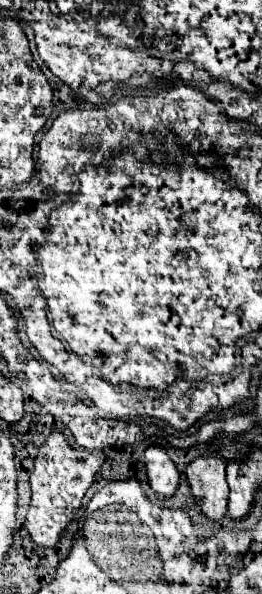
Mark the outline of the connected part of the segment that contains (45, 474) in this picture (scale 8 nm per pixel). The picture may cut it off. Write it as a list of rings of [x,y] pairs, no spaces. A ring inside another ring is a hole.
[[[55,430],[49,434],[47,442],[39,448],[35,458],[35,470],[31,474],[31,504],[26,515],[26,528],[35,544],[42,547],[55,547],[59,534],[69,526],[75,518],[77,510],[81,508],[81,498],[85,496],[87,488],[95,480],[97,470],[105,462],[104,455],[91,456],[79,454],[75,448],[67,444],[63,432]]]

